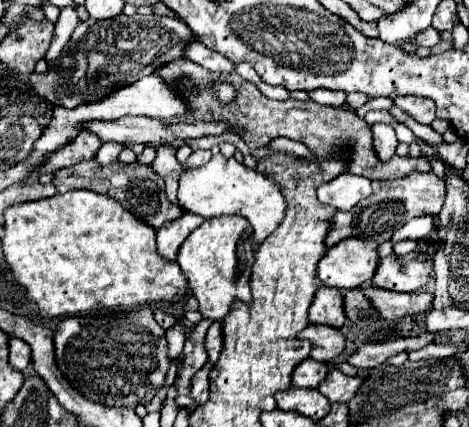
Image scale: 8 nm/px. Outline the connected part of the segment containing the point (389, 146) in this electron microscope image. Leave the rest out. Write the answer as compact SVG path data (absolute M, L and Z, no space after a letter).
M374 124L372 134L374 134L374 150L376 150L378 158L390 160L394 156L396 144L398 144L394 128L390 124Z

